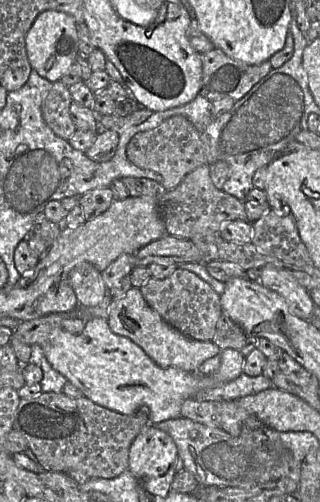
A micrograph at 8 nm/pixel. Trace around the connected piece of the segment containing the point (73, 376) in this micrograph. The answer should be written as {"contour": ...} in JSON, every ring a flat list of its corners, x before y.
{"contour":[[90,318,80,334,71,334,63,328,41,346,51,366,77,387,85,397,107,409,132,415,141,407,149,410,149,421,156,425,181,417,183,402,204,389,226,383,243,373,245,357,239,350,221,350,219,369,209,375,189,372,155,363,145,351,125,336,114,333,106,319]]}

